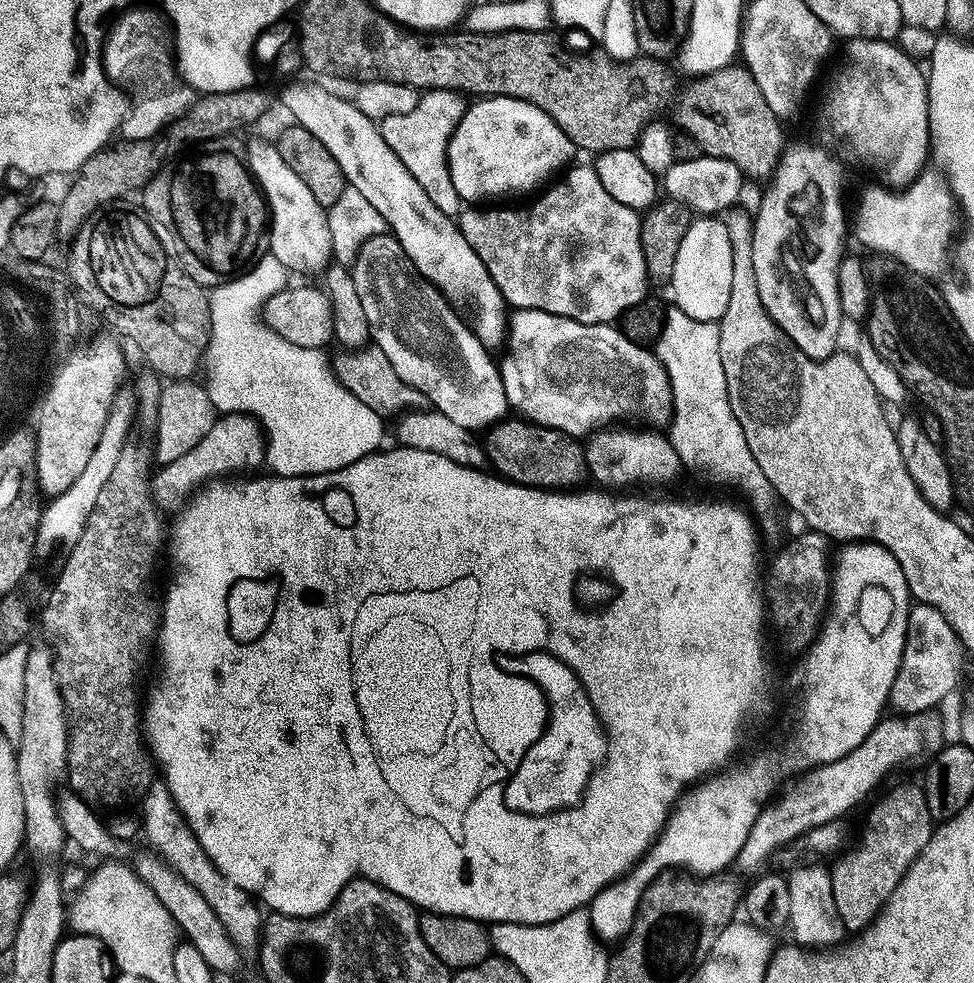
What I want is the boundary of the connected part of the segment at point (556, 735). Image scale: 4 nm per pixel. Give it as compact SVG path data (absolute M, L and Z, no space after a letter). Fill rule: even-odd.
M528 652L517 660L500 660L504 668L516 668L516 672L527 672L546 693L549 709L547 733L526 752L524 768L516 772L512 788L508 788L508 809L528 815L557 812L571 808L583 797L580 792L584 777L592 762L602 754L602 736L592 716L592 710L574 682L572 674L556 663L549 652Z

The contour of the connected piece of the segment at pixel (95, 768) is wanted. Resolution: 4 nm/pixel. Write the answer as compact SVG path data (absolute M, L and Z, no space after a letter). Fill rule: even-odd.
M144 370L137 378L134 387L135 423L131 435L125 442L113 474L99 491L81 537L71 545L69 552L72 553L64 560L64 569L44 604L44 613L38 616L39 623L40 620L44 623L45 634L52 636L52 661L68 715L67 787L82 798L82 802L97 810L124 808L127 804L139 805L158 776L157 765L148 751L142 731L141 705L126 686L130 680L135 680L132 676L134 670L128 668L142 668L140 652L146 651L151 644L153 647L162 623L161 605L157 597L155 600L148 593L148 575L156 564L156 555L159 552L161 555L162 541L166 536L165 525L164 528L160 525L162 518L150 491L161 389L161 377L151 370Z

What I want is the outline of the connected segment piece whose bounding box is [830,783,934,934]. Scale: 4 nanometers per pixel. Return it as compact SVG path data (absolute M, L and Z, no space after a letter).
M919 783L890 789L869 810L860 841L830 868L834 906L838 906L838 918L842 918L845 933L861 932L875 920L898 882L902 882L906 870L916 861L926 842L930 842L933 831L930 806L926 806L926 794Z

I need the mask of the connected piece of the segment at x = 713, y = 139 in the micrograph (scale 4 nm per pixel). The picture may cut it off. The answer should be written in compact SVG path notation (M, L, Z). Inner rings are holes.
M733 62L722 70L714 70L710 74L687 81L688 85L680 92L676 100L676 124L680 132L690 134L698 142L701 153L714 158L726 158L738 166L749 181L767 181L776 170L776 161L786 147L784 132L780 129L781 117L774 115L766 98L762 98L762 90L758 90L758 82L747 68Z

